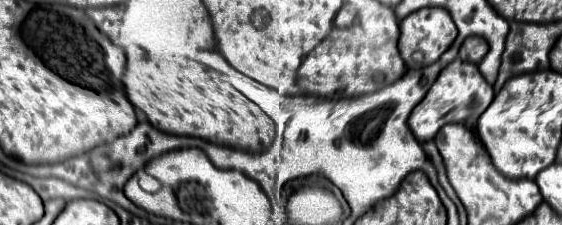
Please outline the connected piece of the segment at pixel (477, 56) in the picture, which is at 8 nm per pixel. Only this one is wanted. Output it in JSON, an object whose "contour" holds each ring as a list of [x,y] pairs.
{"contour":[[[467,37],[459,49],[459,59],[479,63],[489,51],[489,45],[483,37]]]}

